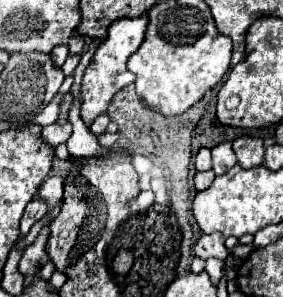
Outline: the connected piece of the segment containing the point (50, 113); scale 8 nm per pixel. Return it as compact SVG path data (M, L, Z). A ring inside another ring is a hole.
M55 95L55 99L33 119L33 121L27 121L27 123L19 123L17 125L17 129L23 129L23 127L27 127L27 125L33 125L33 123L37 123L37 125L41 125L41 127L45 127L45 125L51 125L51 123L55 123L55 119L57 119L57 115L59 115L59 103L61 103L61 99L59 99L59 95Z

